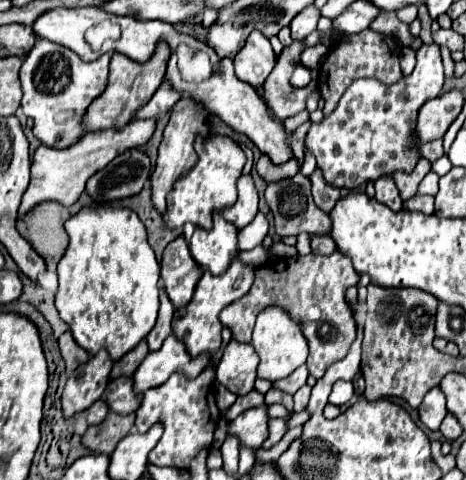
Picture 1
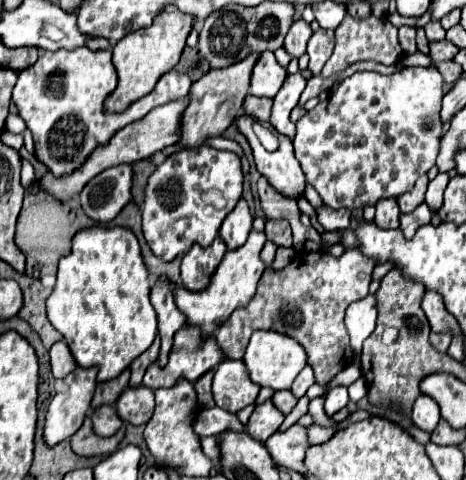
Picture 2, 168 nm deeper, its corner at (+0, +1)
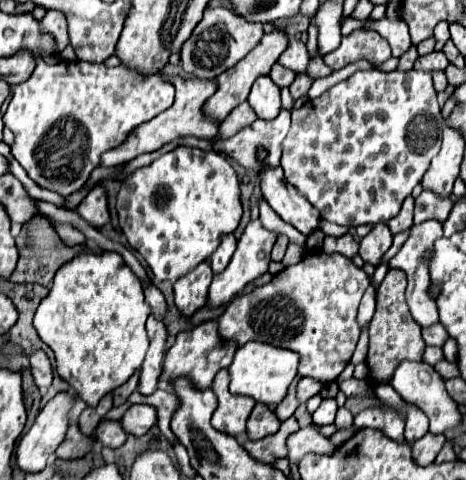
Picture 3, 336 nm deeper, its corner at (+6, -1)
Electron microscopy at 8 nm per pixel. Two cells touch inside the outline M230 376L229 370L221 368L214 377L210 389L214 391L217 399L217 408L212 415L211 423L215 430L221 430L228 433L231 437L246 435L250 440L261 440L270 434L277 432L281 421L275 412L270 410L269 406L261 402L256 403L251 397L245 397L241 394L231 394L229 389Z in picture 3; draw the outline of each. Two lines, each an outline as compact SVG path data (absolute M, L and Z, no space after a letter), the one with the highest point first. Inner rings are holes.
M221 368L210 385L217 399L211 423L215 430L237 437L245 435L247 419L257 403L251 397L231 394L229 383L229 370Z
M258 402L254 405L254 409L246 422L246 438L253 441L261 440L261 438L277 432L280 424L281 421L277 414L272 412L268 405Z

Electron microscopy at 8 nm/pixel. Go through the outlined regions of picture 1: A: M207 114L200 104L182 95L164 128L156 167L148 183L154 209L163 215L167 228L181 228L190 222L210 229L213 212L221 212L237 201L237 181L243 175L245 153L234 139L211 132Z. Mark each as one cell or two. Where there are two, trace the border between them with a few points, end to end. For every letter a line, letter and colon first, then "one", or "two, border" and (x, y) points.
A: two, border (211, 132), (199, 133), (192, 141), (195, 162), (167, 194), (164, 215)

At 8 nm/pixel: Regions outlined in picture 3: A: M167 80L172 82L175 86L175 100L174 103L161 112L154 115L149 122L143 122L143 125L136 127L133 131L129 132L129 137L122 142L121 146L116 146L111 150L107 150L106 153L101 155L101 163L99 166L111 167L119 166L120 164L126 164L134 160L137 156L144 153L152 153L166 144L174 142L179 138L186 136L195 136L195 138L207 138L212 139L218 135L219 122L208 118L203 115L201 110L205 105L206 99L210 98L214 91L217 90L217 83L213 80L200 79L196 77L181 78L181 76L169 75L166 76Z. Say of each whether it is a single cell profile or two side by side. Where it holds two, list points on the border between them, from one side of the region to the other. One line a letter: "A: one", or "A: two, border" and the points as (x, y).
A: one

